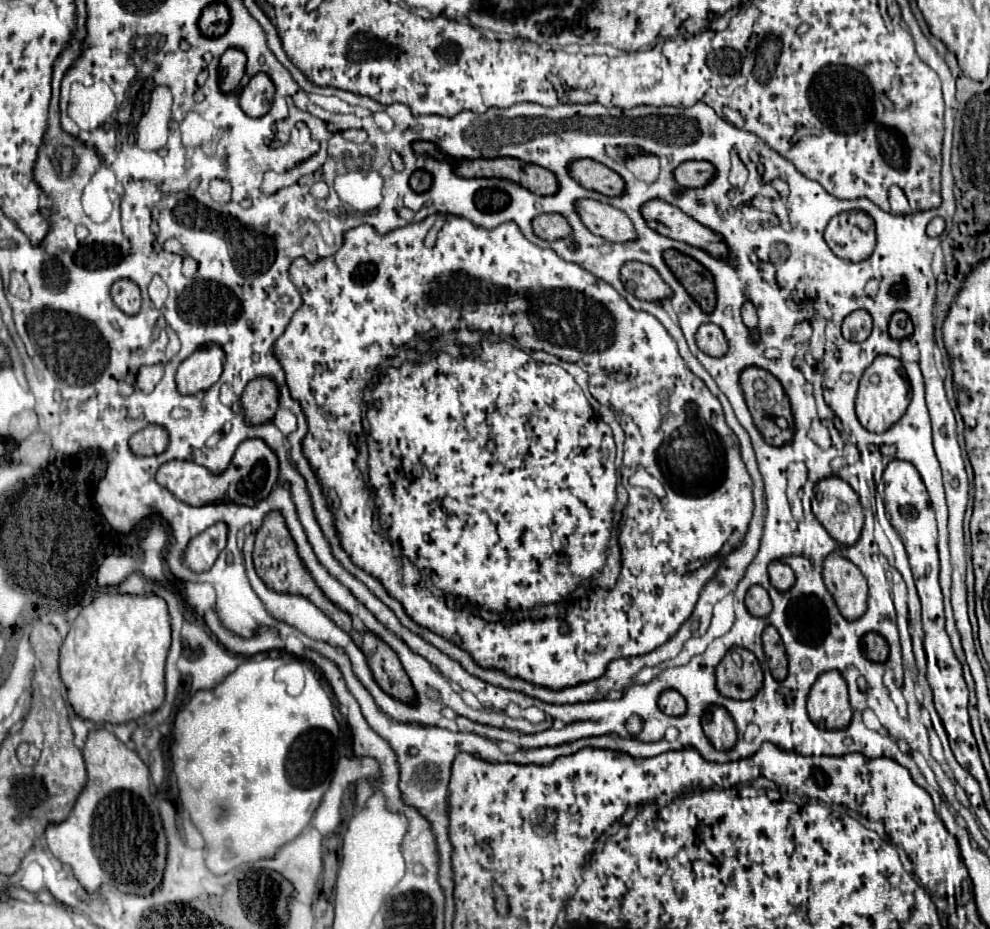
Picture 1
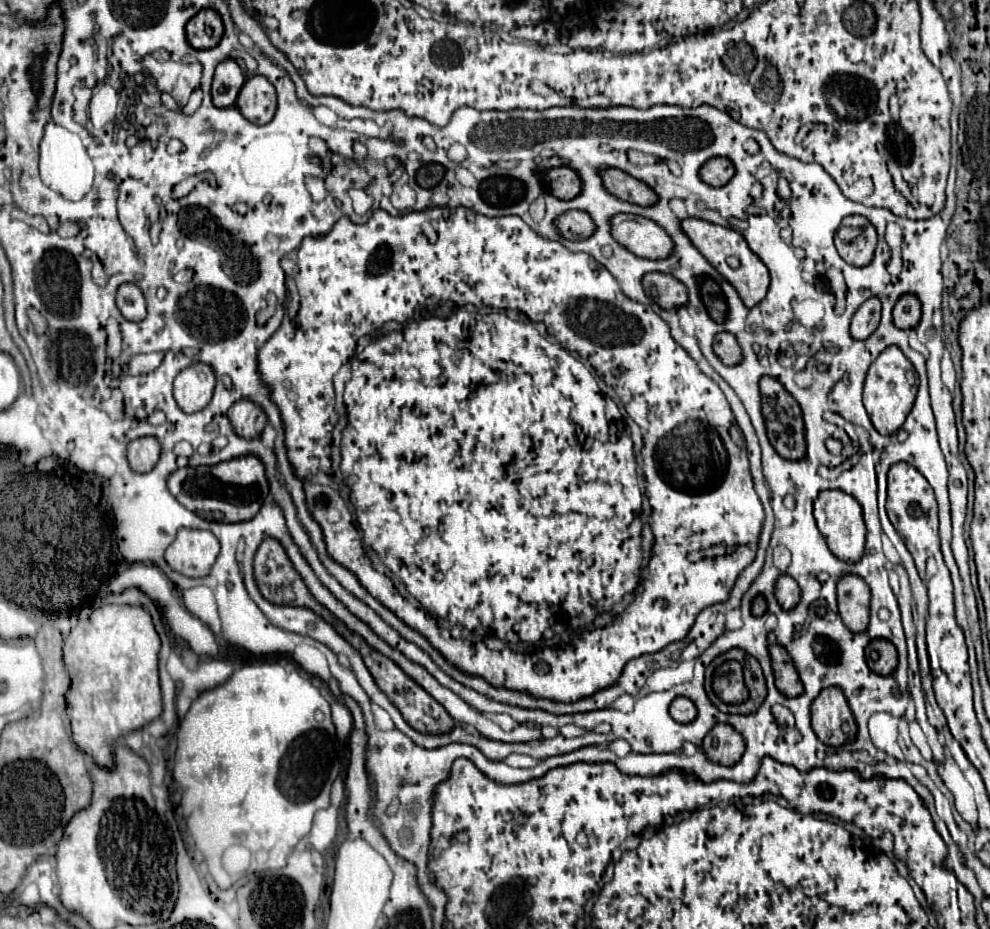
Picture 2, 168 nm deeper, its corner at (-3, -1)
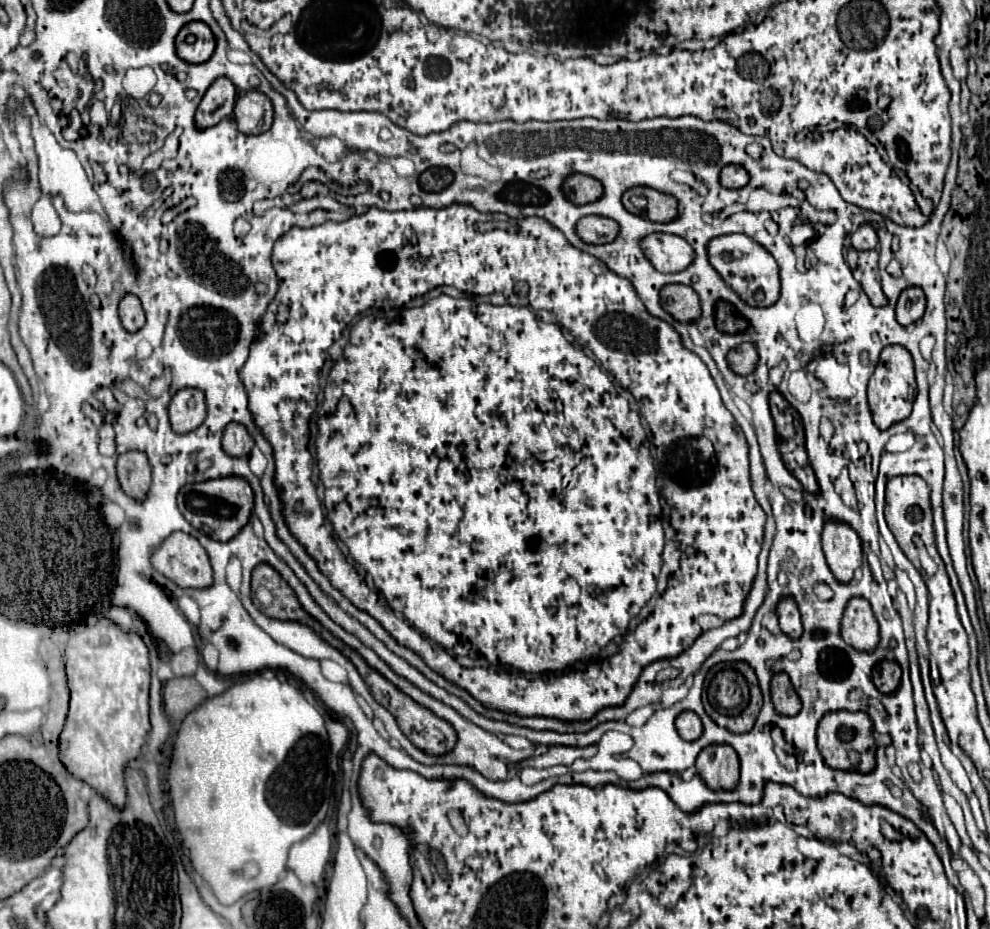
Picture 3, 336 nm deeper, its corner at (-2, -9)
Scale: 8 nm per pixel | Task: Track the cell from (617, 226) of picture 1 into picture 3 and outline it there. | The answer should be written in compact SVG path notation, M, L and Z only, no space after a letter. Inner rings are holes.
M650 234L644 238L642 248L648 260L660 272L682 272L694 262L694 248L674 234Z

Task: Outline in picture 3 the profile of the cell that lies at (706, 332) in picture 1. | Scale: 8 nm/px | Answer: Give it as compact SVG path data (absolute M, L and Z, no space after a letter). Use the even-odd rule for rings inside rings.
M744 342L736 348L732 348L730 354L728 354L728 364L738 376L748 376L750 372L754 372L754 368L758 364L756 346L750 344L750 342Z

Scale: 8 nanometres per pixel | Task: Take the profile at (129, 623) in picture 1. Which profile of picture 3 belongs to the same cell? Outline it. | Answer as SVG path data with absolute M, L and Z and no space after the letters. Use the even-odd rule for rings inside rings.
M100 618L94 626L86 626L82 632L74 634L66 644L66 676L70 688L70 710L60 732L60 760L66 770L92 786L102 794L114 808L124 808L126 786L124 768L130 760L140 758L146 734L150 732L148 720L148 690L150 690L150 664L148 648L138 634L122 632L114 622Z

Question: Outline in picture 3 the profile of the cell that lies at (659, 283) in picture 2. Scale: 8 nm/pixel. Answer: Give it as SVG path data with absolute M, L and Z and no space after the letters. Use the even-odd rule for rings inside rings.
M668 284L662 290L662 306L678 322L694 322L700 316L700 298L698 294L684 284Z

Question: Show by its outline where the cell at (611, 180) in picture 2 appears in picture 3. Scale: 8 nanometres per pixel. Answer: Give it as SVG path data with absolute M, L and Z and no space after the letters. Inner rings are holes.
M636 186L624 192L622 202L626 206L628 212L632 214L646 214L648 212L648 220L652 222L672 222L678 216L678 202L674 196L658 192L654 188L646 188L646 186ZM632 196L646 196L648 198L648 206L644 212L640 212L634 204L632 204Z

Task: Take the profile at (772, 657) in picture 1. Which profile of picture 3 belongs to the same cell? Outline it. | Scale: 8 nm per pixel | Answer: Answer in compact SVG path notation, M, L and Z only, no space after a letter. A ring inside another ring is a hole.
M774 674L772 676L772 704L774 710L782 716L796 716L802 708L800 698L790 684L790 678L786 674Z

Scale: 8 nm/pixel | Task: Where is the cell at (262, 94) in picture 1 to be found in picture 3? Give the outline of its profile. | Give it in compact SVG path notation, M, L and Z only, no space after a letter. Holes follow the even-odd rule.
M250 90L236 100L236 124L242 134L262 134L272 126L272 102L258 90Z

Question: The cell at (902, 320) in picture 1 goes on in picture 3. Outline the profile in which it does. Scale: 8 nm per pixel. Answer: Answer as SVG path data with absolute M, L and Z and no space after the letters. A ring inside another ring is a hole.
M910 286L898 298L898 304L896 304L896 320L902 326L908 326L908 324L920 320L922 314L924 314L924 310L926 310L926 298L924 298L922 288Z

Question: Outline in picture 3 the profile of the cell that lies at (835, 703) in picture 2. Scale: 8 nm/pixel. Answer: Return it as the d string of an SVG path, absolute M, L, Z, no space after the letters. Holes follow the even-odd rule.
M828 712L820 720L818 726L818 750L824 758L824 764L834 770L856 770L856 772L872 772L876 766L876 750L878 742L874 740L874 724L866 712Z

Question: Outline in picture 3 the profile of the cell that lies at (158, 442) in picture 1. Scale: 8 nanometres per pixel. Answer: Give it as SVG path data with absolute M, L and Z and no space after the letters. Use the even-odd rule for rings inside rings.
M126 452L118 456L116 462L116 474L122 490L134 498L144 500L150 488L150 474L152 468L148 464L148 458L144 452Z

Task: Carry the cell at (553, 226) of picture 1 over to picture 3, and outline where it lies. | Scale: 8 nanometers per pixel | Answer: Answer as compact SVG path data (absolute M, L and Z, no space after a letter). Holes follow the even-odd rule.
M584 216L584 218L580 218L576 230L578 230L578 236L586 244L608 244L608 242L616 240L620 226L612 218Z

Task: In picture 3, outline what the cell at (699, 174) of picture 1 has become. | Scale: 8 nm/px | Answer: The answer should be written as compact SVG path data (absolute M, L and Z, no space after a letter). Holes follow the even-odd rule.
M734 164L726 166L720 174L720 184L726 188L744 188L748 180L750 180L748 172L742 166L734 166Z

